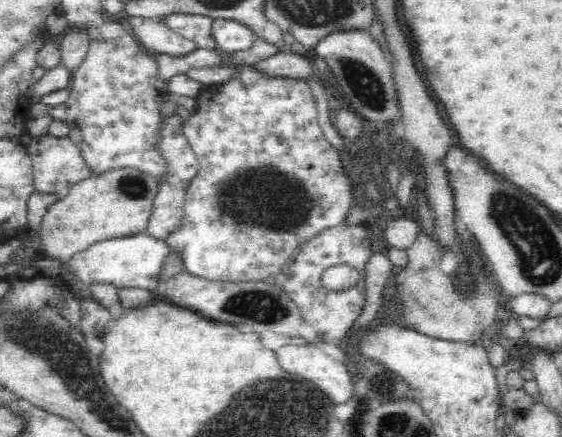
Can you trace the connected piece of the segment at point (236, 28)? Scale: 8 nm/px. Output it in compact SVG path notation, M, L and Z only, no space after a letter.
M215 19L212 34L220 51L226 54L248 50L258 38L248 25L234 19Z

